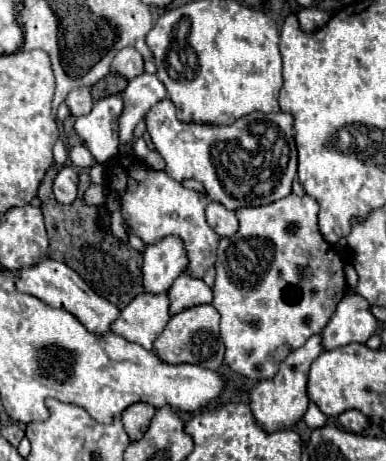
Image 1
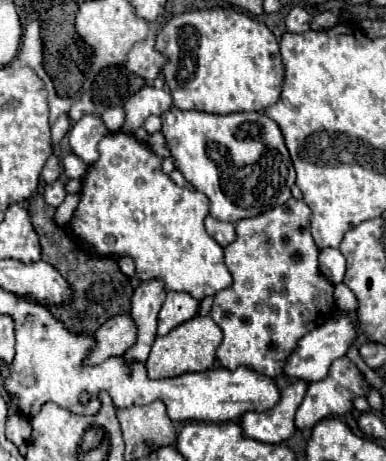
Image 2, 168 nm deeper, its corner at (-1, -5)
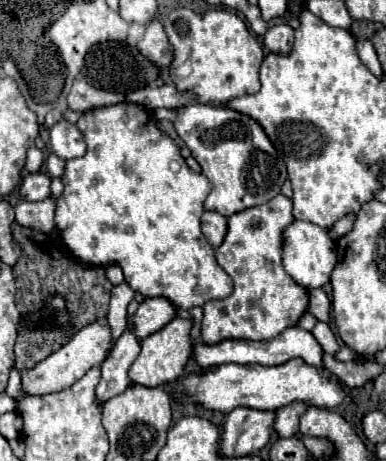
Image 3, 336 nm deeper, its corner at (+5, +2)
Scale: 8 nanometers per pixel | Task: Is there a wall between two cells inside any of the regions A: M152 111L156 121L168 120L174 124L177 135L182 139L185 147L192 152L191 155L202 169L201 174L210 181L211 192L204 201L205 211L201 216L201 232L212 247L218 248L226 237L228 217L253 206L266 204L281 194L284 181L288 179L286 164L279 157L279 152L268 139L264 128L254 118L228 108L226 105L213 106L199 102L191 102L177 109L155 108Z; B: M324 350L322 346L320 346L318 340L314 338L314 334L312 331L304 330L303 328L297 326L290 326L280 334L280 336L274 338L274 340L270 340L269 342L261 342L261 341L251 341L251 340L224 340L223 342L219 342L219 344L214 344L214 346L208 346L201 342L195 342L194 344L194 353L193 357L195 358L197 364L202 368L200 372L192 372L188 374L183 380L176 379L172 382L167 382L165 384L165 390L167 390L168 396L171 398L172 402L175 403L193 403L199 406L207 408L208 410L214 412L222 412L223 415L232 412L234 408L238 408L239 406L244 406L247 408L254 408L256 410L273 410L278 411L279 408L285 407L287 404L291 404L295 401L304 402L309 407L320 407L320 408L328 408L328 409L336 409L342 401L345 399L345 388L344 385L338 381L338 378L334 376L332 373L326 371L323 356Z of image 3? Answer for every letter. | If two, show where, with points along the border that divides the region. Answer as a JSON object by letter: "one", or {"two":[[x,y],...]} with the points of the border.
{"A":{"two":[[205,211],[217,211],[226,219]]},"B":{"two":[[202,369],[229,362],[277,365],[294,357],[301,358],[310,365],[324,369]]}}

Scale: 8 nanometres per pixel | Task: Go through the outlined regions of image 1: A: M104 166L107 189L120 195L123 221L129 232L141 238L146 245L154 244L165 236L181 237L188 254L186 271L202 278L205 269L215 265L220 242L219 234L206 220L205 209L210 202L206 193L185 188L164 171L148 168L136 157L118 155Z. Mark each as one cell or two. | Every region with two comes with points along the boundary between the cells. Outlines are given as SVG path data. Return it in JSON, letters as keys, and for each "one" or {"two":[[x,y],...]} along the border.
{"A":"one"}

